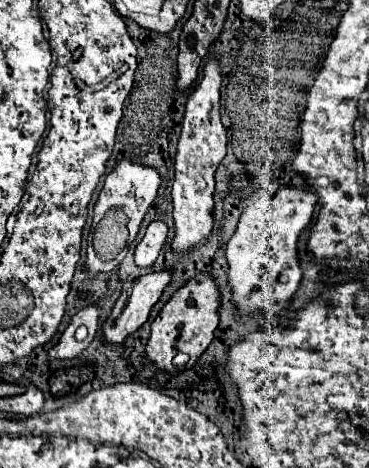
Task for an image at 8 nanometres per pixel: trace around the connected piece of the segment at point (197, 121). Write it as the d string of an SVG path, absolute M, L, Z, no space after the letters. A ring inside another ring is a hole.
M217 57L205 63L203 79L197 89L189 95L183 117L183 131L177 145L175 157L175 179L173 179L173 217L175 217L175 239L173 251L187 253L193 245L205 239L213 227L213 191L215 191L215 169L227 151L227 133L219 115L219 89L221 89L221 67Z

